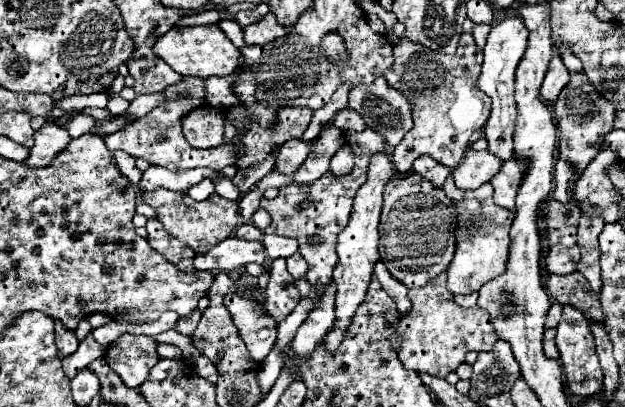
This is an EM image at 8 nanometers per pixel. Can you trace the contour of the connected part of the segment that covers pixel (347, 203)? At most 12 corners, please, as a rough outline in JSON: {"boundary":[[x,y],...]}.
{"boundary":[[345,132],[351,174],[279,188],[261,200],[263,234],[299,242],[315,305],[331,284],[337,234],[367,178],[379,132]]}

